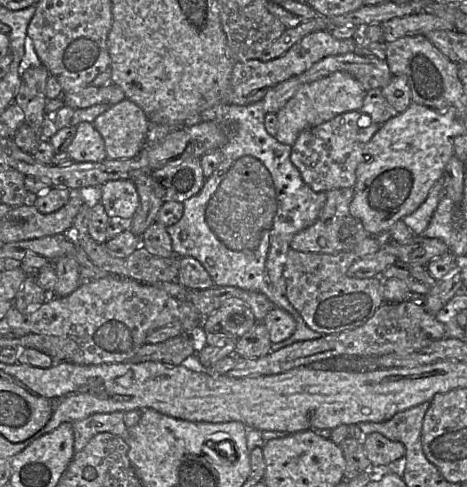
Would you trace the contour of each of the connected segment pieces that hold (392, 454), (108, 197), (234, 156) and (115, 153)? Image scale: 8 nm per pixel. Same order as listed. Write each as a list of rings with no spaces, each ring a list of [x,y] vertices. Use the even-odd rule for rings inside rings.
[[[373,432],[363,439],[366,455],[373,467],[398,469],[399,460],[405,457],[406,448],[398,441],[392,441],[380,433]]]
[[[130,179],[111,180],[97,190],[98,198],[109,218],[119,217],[130,222],[137,212],[140,199]]]
[[[262,100],[249,105],[221,105],[212,109],[217,112],[217,122],[227,123],[234,128],[234,133],[220,149],[223,160],[206,179],[201,191],[182,203],[184,210],[181,219],[166,227],[174,254],[197,259],[211,276],[214,286],[235,286],[263,293],[275,307],[293,316],[296,321],[294,333],[282,342],[272,343],[271,352],[296,342],[320,338],[323,335],[310,329],[288,301],[283,270],[293,236],[316,221],[326,201],[326,192],[316,192],[303,181],[290,160],[291,146],[279,142],[266,131],[264,121],[267,113]],[[182,230],[188,231],[186,239],[180,237]]]
[[[129,100],[111,106],[92,124],[102,136],[110,160],[132,158],[145,146],[149,121],[142,109]]]

